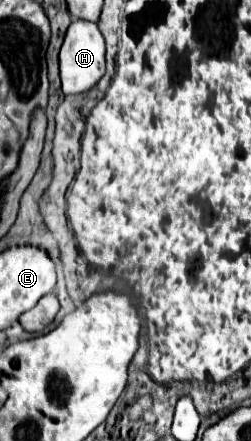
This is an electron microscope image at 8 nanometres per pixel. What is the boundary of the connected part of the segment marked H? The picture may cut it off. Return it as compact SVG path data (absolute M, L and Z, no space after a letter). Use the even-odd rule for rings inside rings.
M75 19L65 35L61 53L61 83L63 83L63 93L65 95L77 95L83 91L89 91L105 73L105 39L101 31L97 29L95 23L89 23L85 19Z

